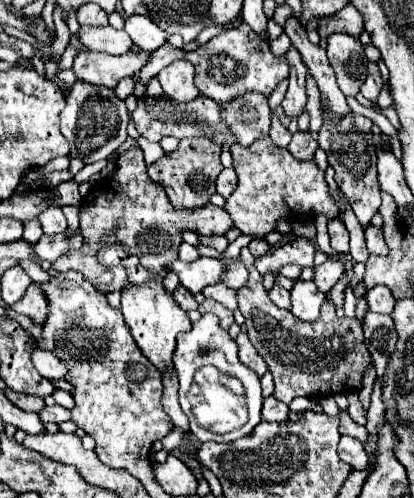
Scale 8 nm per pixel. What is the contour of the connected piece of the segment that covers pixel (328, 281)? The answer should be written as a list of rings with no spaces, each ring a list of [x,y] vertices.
[[[329,256],[325,264],[315,268],[313,282],[319,286],[321,292],[327,292],[331,286],[337,284],[343,272],[345,272],[345,260],[341,256]]]

